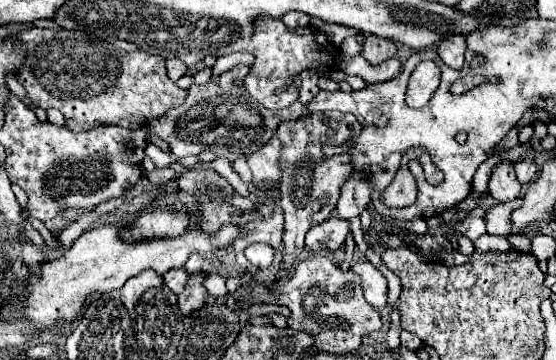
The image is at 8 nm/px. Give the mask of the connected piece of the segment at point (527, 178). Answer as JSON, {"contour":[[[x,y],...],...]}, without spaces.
{"contour":[[[523,159],[515,165],[515,173],[517,173],[517,179],[525,185],[525,183],[531,183],[537,175],[537,165],[531,161],[531,159]]]}

